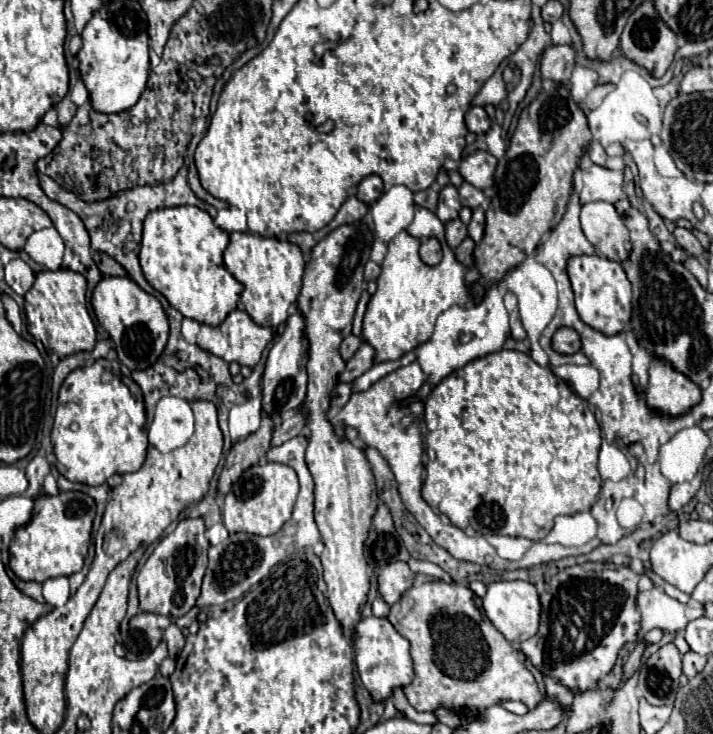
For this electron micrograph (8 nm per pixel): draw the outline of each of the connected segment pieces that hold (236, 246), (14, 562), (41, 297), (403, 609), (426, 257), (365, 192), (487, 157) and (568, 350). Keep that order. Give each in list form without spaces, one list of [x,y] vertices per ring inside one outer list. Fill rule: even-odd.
[[[232,232],[230,244],[224,250],[224,266],[244,286],[242,304],[256,324],[274,328],[288,318],[290,306],[298,298],[304,274],[302,252],[296,244],[246,232]]]
[[[60,492],[56,496],[38,496],[34,500],[32,520],[18,528],[10,544],[8,566],[20,580],[44,582],[56,576],[80,572],[88,554],[92,520],[96,514],[94,500],[84,492]]]
[[[42,270],[24,296],[24,312],[28,332],[43,343],[48,352],[60,358],[92,350],[96,344],[96,327],[86,308],[86,280],[78,272]]]
[[[442,580],[416,584],[390,606],[386,618],[406,640],[410,640],[416,676],[410,686],[404,686],[404,694],[416,710],[434,712],[438,708],[450,708],[458,714],[482,716],[486,708],[502,700],[518,700],[528,708],[534,708],[540,702],[542,694],[532,672],[526,668],[526,656],[492,626],[484,614],[482,598],[468,586]],[[438,616],[440,650],[434,650],[430,626]]]
[[[424,238],[422,244],[420,244],[420,258],[426,264],[430,264],[430,266],[438,264],[442,260],[442,246],[440,246],[440,242],[436,238]]]
[[[366,176],[360,186],[358,186],[358,200],[372,204],[372,200],[376,200],[376,196],[382,194],[382,180],[380,176]]]
[[[478,150],[478,152],[462,158],[458,170],[466,182],[484,190],[484,188],[492,186],[494,170],[496,170],[496,158],[490,152]]]
[[[560,328],[556,330],[554,338],[552,338],[552,348],[560,354],[574,354],[580,352],[580,336],[574,328]]]

